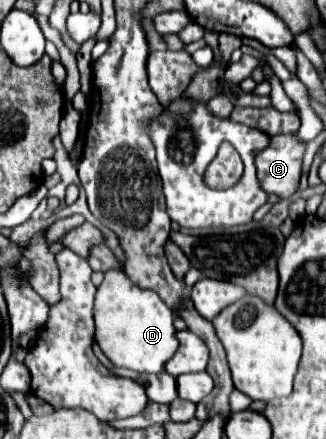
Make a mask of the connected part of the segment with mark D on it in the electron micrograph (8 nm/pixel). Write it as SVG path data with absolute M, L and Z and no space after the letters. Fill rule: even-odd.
M122 269L104 273L104 281L96 291L94 319L96 341L116 367L126 367L136 373L162 373L178 349L176 329L172 325L174 311L156 293L128 281Z

